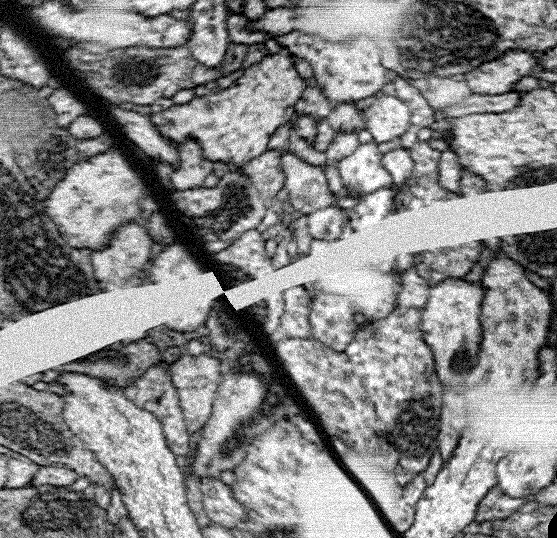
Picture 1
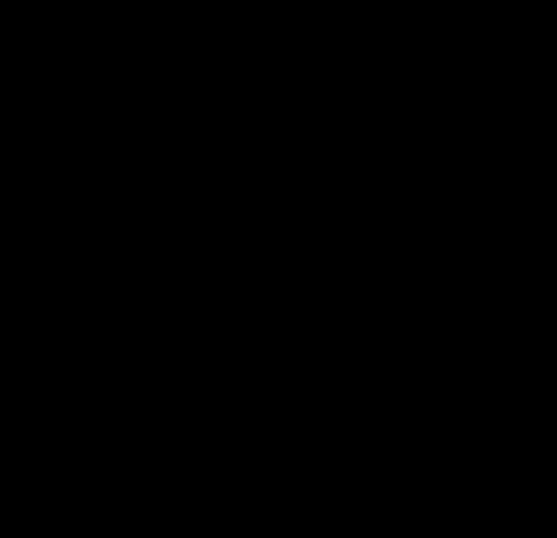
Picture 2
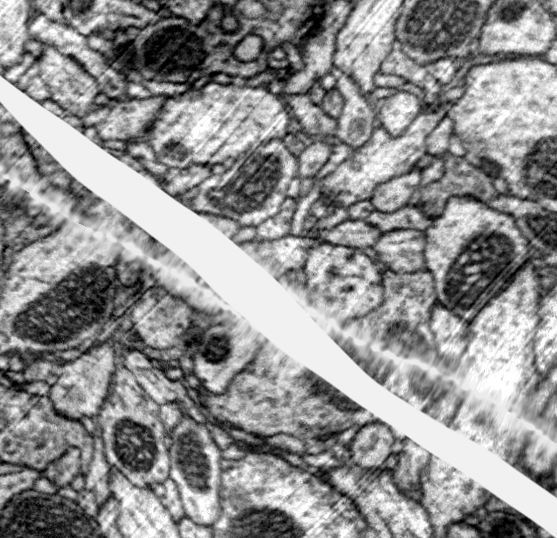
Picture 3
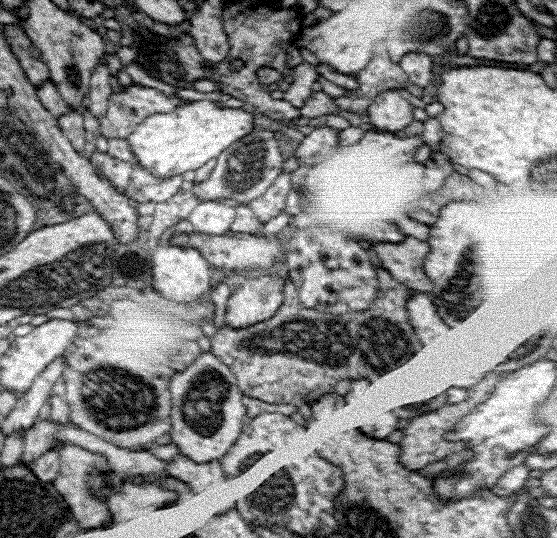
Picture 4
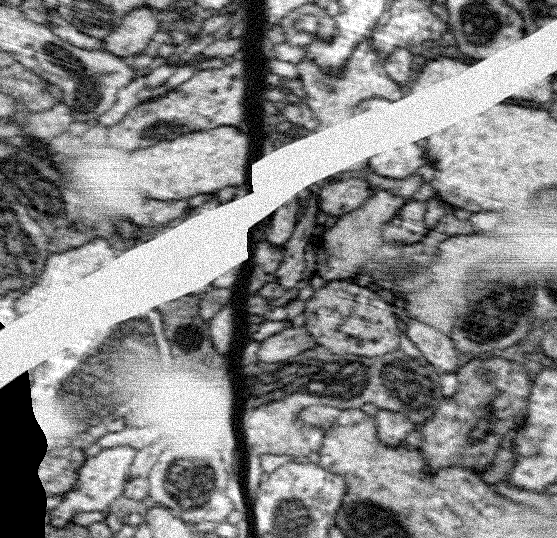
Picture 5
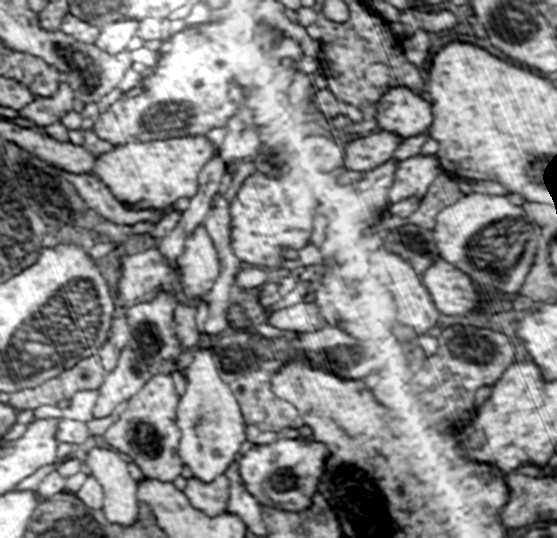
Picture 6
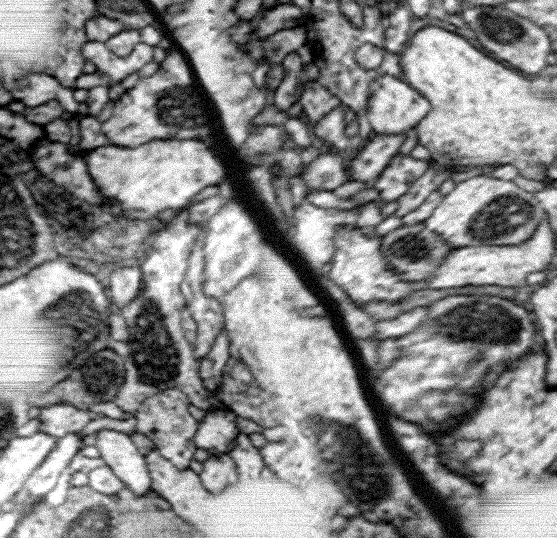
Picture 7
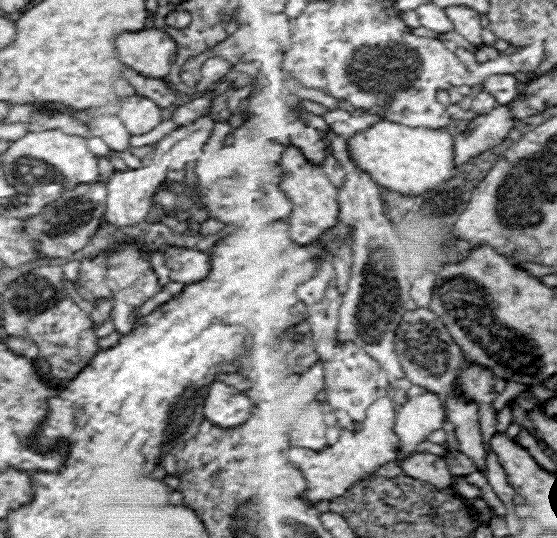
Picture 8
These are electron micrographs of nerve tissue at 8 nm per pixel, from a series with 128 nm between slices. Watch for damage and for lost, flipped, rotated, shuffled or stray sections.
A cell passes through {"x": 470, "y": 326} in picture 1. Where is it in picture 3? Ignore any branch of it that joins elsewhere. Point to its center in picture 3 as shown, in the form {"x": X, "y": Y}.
{"x": 467, "y": 226}

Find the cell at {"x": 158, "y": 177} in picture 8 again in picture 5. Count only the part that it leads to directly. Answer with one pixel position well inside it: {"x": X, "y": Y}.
{"x": 432, "y": 343}

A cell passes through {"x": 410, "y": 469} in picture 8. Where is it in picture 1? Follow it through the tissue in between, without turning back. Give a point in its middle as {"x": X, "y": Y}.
{"x": 103, "y": 498}

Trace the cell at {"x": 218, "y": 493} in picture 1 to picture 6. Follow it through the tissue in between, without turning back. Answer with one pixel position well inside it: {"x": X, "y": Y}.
{"x": 212, "y": 431}

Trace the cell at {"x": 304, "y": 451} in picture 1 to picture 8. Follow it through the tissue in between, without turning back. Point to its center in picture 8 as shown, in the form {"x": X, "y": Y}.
{"x": 226, "y": 408}

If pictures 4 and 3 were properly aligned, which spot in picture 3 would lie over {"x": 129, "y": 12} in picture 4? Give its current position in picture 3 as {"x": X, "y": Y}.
{"x": 140, "y": 15}

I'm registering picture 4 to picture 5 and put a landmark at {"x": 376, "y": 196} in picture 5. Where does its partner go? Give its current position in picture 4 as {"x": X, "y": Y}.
{"x": 375, "y": 143}

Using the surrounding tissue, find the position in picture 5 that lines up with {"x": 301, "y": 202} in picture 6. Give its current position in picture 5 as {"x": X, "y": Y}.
{"x": 289, "y": 236}

